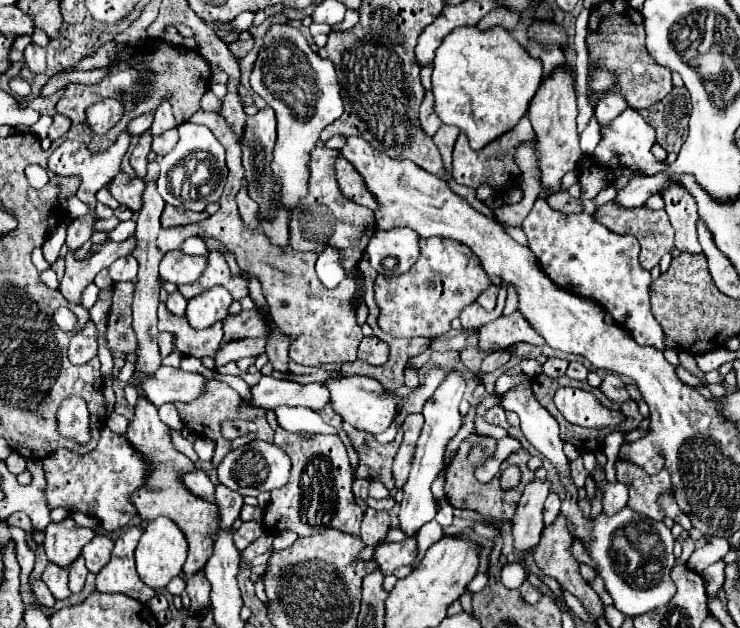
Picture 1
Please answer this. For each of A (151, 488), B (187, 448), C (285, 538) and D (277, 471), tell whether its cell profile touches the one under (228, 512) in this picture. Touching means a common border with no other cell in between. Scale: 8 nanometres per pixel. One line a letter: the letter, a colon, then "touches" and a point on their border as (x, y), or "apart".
A: touches (218, 513)
B: apart
C: apart
D: touches (231, 489)

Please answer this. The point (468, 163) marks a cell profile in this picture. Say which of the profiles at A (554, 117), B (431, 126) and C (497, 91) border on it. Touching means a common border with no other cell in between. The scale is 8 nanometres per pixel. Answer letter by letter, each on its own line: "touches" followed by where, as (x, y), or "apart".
A: touches (531, 126)
B: apart
C: touches (492, 140)

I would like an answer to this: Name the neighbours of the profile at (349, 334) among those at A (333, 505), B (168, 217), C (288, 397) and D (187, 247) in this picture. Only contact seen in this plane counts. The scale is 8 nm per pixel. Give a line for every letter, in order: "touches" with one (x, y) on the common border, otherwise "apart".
A: apart
B: touches (189, 223)
C: apart
D: touches (187, 238)

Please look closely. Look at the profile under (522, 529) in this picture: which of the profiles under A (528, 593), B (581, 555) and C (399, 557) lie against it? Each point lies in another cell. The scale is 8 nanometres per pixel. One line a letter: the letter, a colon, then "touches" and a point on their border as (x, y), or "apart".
A: apart
B: apart
C: apart

